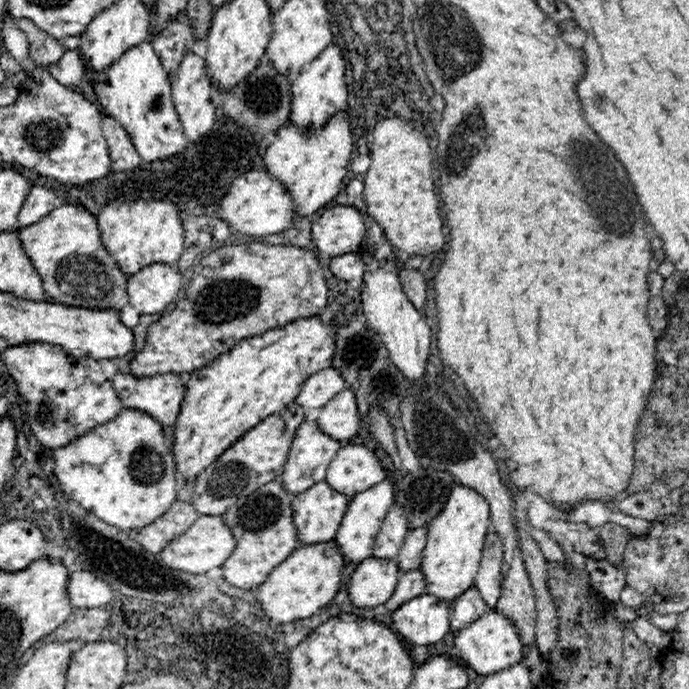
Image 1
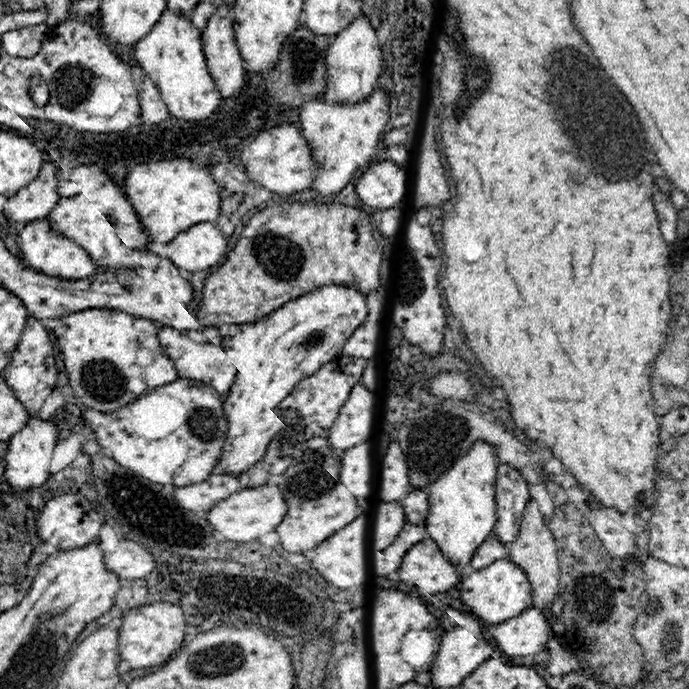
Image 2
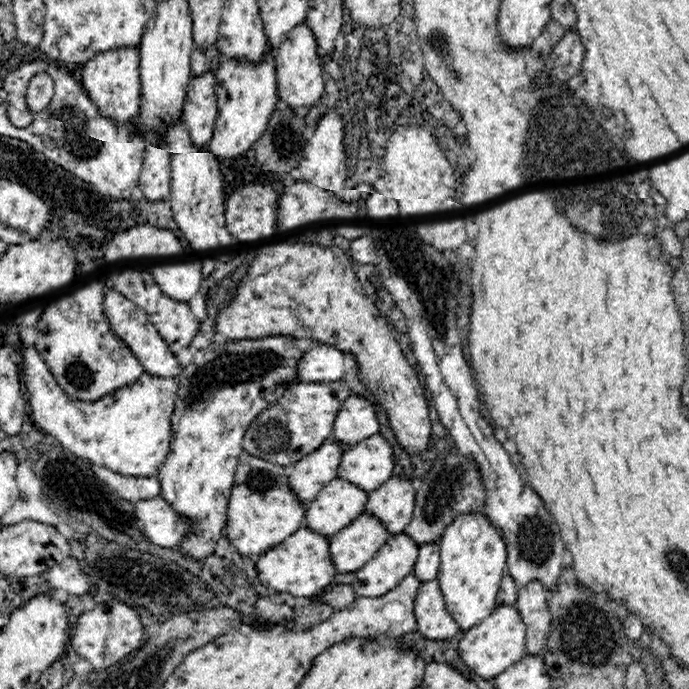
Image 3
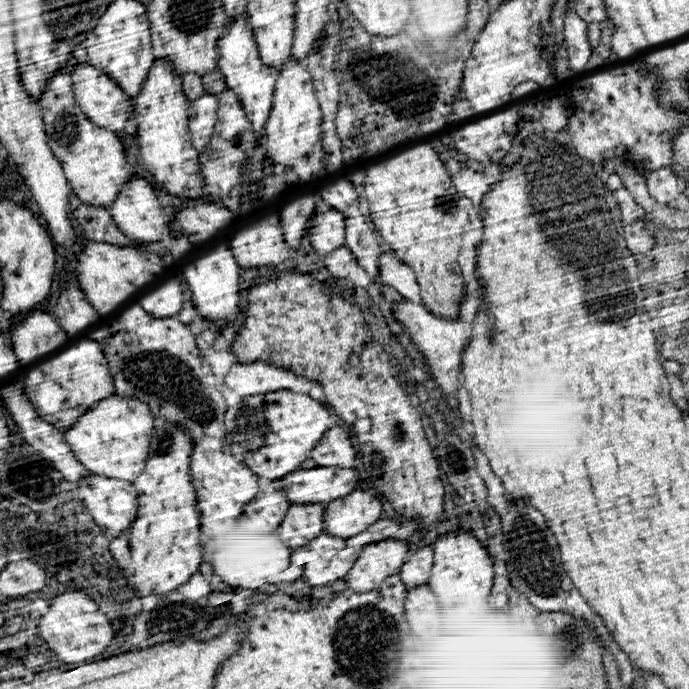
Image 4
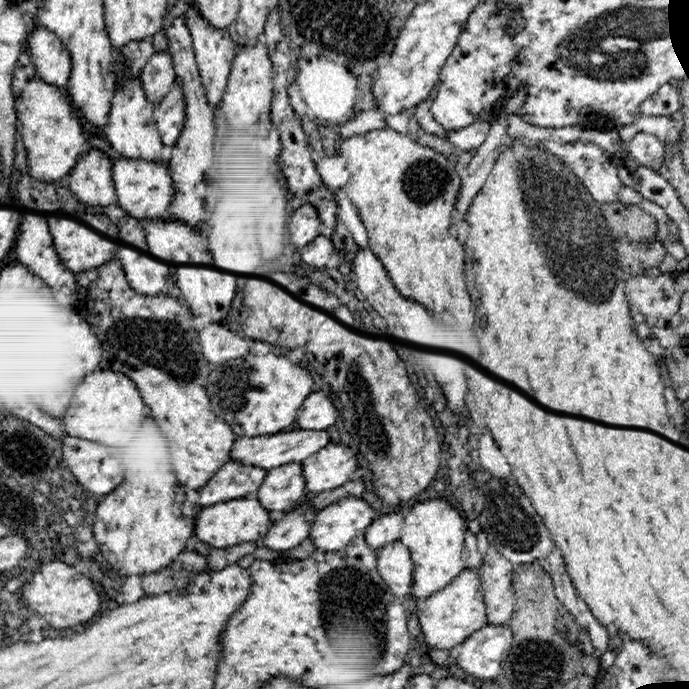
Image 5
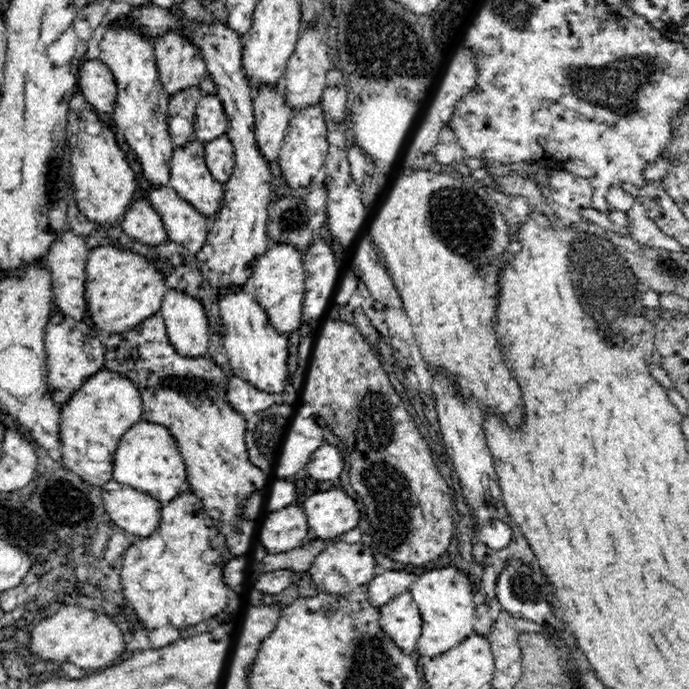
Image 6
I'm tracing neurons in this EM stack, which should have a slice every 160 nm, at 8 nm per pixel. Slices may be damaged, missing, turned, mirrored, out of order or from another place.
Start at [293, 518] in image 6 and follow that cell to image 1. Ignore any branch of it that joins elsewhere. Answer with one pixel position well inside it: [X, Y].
[318, 514]

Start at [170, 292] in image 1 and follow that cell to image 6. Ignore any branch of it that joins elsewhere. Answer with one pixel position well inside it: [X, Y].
[187, 324]

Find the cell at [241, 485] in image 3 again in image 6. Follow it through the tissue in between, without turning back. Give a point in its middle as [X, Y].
[189, 396]

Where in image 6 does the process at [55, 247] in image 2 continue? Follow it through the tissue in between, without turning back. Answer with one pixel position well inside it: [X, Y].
[74, 353]

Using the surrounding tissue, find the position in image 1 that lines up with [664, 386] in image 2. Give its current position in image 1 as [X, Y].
[644, 447]

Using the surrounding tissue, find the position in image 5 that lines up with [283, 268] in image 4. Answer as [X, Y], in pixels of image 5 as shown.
[263, 256]

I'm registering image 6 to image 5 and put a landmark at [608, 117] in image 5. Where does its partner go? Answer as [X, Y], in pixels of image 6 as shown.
[642, 165]

